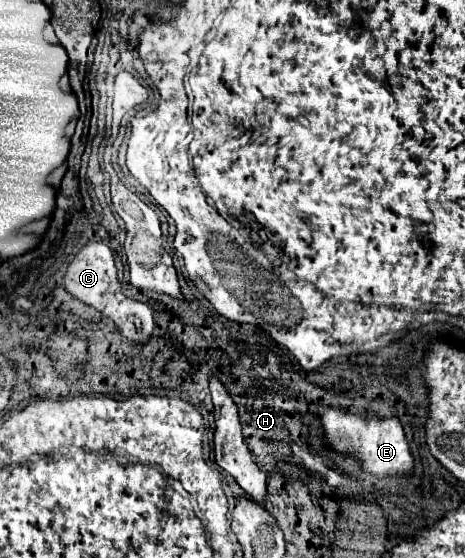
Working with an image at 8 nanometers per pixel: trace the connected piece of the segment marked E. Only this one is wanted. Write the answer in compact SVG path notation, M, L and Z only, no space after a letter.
M323 408L321 424L325 430L325 442L337 452L351 454L363 462L363 470L383 476L411 476L413 456L405 440L405 432L397 418L367 418L345 412L341 408Z

